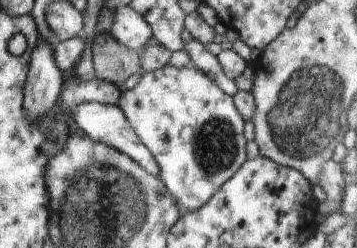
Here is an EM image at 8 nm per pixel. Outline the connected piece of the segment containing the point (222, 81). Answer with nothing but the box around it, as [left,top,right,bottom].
[184,37,237,97]

